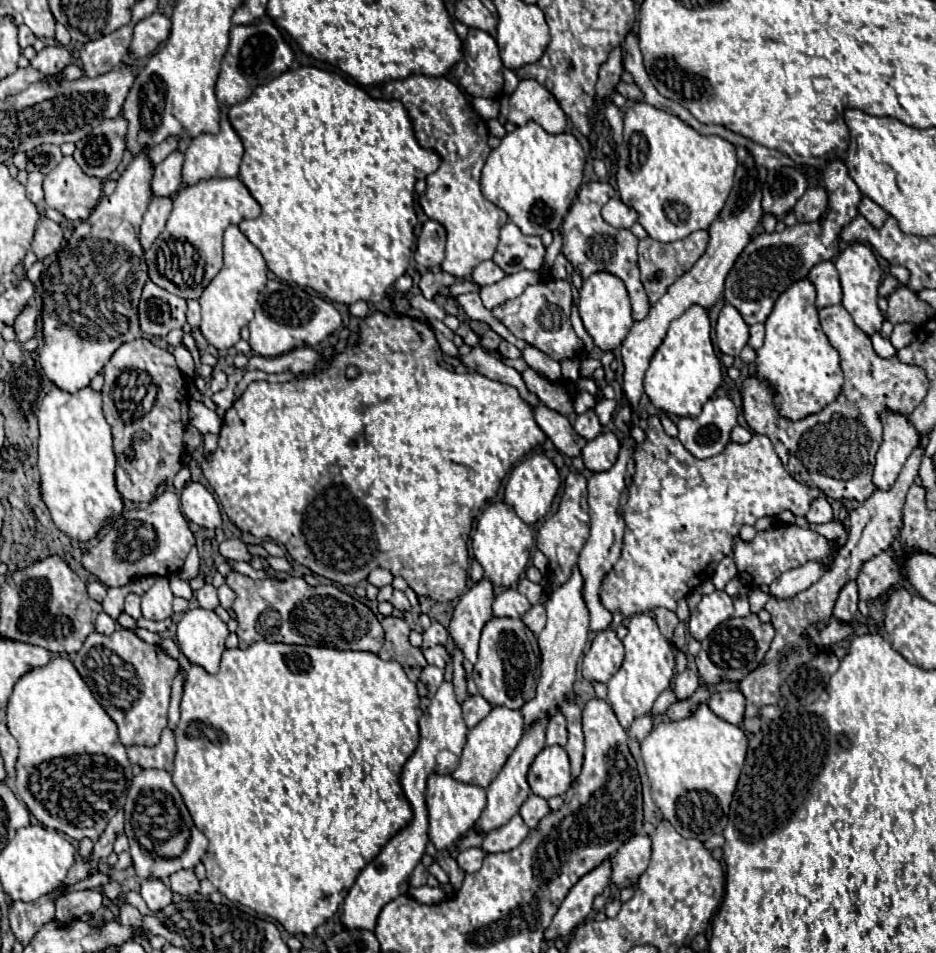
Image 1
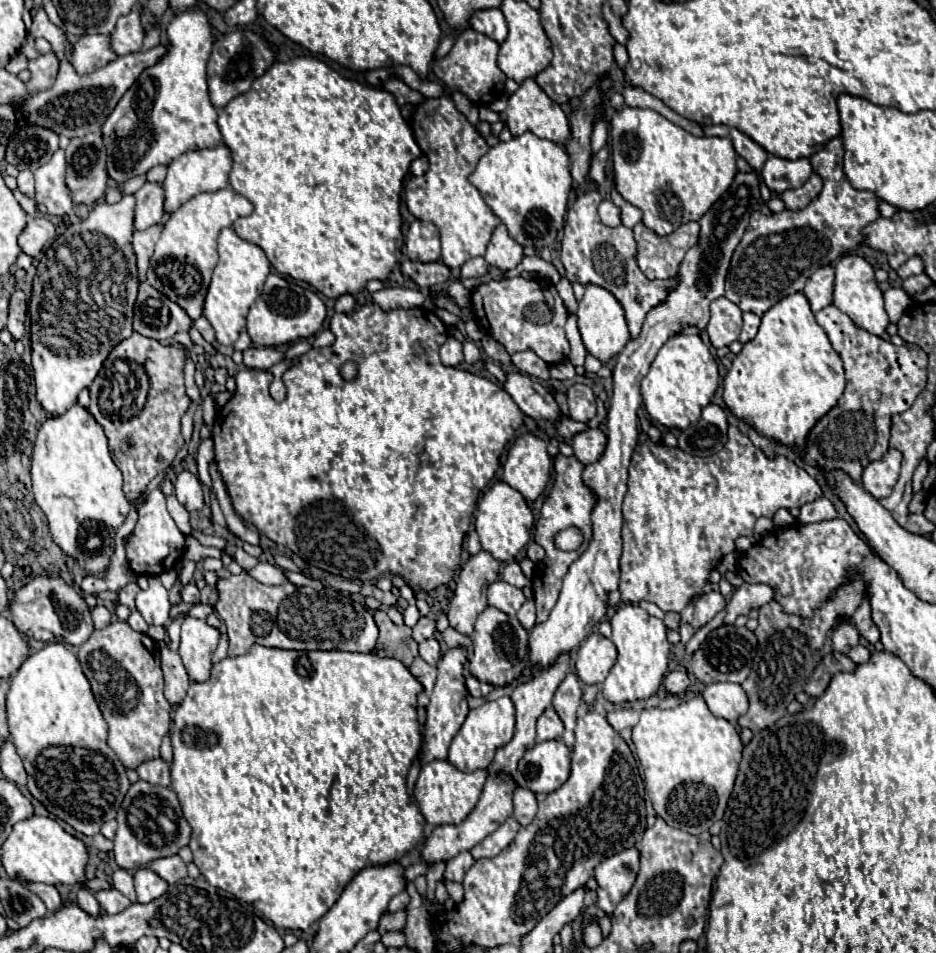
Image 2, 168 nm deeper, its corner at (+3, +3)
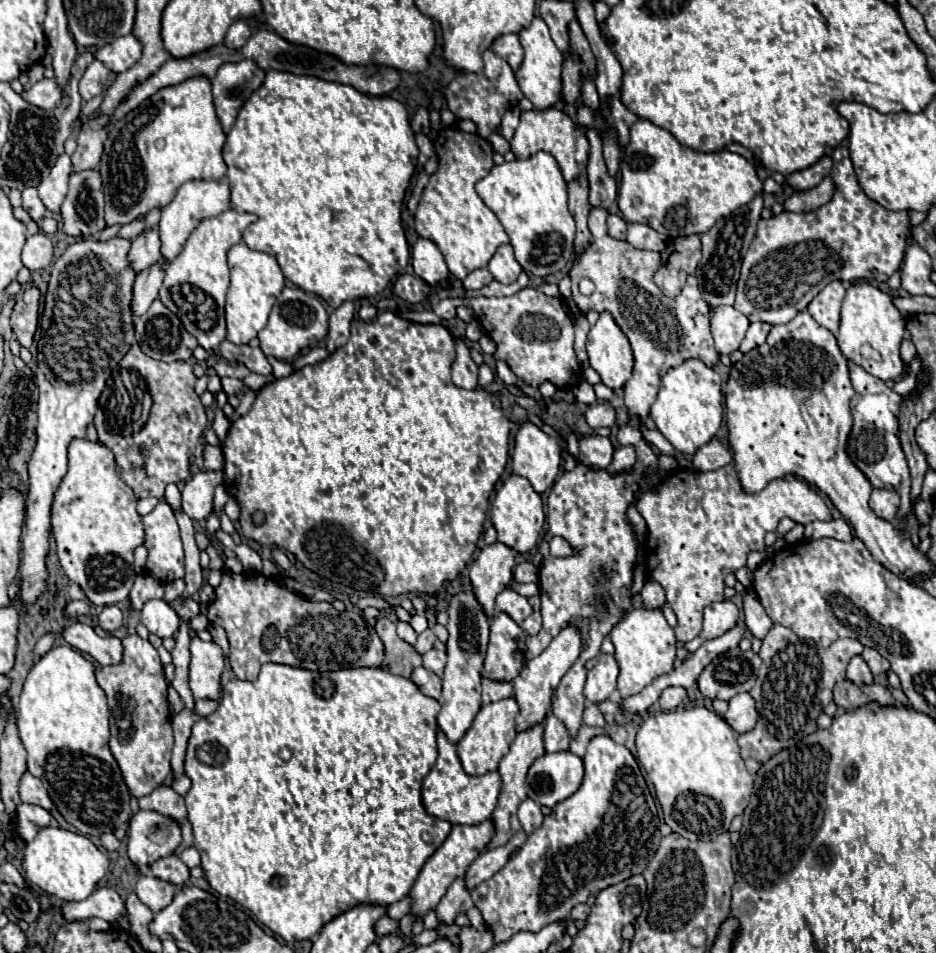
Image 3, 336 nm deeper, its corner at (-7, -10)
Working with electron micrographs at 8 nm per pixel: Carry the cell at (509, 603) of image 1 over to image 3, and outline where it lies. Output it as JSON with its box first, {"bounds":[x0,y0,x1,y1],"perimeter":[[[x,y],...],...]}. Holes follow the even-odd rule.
{"bounds":[496,587,532,625],"perimeter":[[[506,587],[498,597],[496,597],[496,609],[508,613],[518,625],[532,613],[532,607],[526,597],[518,595],[514,589]]]}

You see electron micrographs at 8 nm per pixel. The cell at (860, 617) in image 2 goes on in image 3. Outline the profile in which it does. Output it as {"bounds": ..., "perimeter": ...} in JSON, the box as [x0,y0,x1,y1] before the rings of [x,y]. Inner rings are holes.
{"bounds":[862,649,890,675],"perimeter":[[[864,649],[862,659],[866,659],[866,665],[870,667],[872,675],[882,675],[882,673],[888,673],[888,669],[890,669],[890,663],[874,649]]]}

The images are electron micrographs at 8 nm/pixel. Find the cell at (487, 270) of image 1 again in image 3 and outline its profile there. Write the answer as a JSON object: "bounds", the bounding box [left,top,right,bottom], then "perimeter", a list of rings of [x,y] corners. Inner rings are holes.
{"bounds":[462,269,492,289],"perimeter":[[[476,269],[472,273],[468,273],[468,277],[462,281],[464,289],[480,289],[484,285],[488,285],[492,281],[492,275],[488,273],[488,269]]]}

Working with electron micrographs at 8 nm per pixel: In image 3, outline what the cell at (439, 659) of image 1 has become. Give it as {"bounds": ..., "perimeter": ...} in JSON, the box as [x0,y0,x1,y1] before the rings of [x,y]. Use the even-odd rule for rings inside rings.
{"bounds":[422,649,446,677],"perimeter":[[[430,649],[428,653],[422,655],[422,661],[424,661],[424,667],[428,671],[432,671],[440,677],[442,671],[444,671],[444,665],[446,665],[446,653],[440,651],[440,649]]]}

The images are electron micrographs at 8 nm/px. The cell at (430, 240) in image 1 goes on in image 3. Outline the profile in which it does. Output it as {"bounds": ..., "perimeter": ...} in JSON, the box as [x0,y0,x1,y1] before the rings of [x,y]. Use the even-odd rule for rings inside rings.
{"bounds":[412,237,448,285],"perimeter":[[[422,237],[412,247],[412,267],[414,273],[430,285],[436,285],[448,277],[444,255],[432,241]]]}

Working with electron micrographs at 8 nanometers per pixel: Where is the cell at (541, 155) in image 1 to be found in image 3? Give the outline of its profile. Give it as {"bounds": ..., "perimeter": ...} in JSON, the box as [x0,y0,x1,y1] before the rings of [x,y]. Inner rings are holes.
{"bounds":[476,151,574,277],"perimeter":[[[544,151],[530,159],[496,165],[476,183],[476,193],[504,225],[520,267],[536,277],[562,271],[574,259],[574,219],[568,213],[568,187],[556,159]]]}

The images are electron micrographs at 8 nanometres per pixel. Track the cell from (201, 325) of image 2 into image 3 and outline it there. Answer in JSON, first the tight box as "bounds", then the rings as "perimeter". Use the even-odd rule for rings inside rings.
{"bounds":[220,341,272,375],"perimeter":[[[224,341],[220,345],[222,357],[226,361],[232,363],[232,359],[244,363],[252,373],[260,373],[260,375],[270,375],[272,373],[272,365],[268,363],[268,359],[264,357],[260,347],[250,347],[250,345],[234,345],[230,341]]]}

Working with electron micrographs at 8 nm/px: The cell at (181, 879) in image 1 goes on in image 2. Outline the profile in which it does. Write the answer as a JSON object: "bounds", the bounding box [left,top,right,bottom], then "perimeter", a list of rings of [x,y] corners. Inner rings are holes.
{"bounds":[150,856,188,884],"perimeter":[[[170,856],[170,858],[160,858],[150,864],[150,868],[168,884],[176,884],[188,876],[186,864],[182,862],[180,856]]]}

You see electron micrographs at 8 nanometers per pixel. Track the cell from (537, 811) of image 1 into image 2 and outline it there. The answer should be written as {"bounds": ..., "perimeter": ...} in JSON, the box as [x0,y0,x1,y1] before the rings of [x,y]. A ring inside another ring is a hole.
{"bounds":[514,788,538,826],"perimeter":[[[516,788],[514,790],[514,818],[526,826],[534,820],[536,816],[536,810],[538,810],[538,802],[536,802],[536,796],[530,792],[530,790],[524,790],[524,788]]]}

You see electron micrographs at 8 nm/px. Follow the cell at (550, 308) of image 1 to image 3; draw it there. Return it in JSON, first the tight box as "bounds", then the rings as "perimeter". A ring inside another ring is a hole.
{"bounds":[434,287,580,387],"perimeter":[[[524,287],[520,289],[516,295],[510,297],[478,297],[478,299],[442,299],[436,307],[434,313],[444,321],[444,319],[452,319],[456,317],[456,309],[458,307],[470,307],[476,313],[476,319],[480,321],[482,329],[486,331],[488,337],[492,337],[496,341],[496,353],[494,359],[496,361],[506,361],[510,371],[524,381],[526,385],[532,387],[540,387],[544,381],[550,381],[556,387],[572,387],[578,379],[580,379],[580,363],[574,355],[574,329],[572,329],[572,315],[568,305],[558,299],[558,297],[548,297],[544,293],[540,293],[534,287]]]}

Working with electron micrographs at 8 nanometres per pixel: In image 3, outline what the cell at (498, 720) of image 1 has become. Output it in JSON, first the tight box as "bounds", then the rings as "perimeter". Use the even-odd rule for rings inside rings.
{"bounds":[456,697,518,775],"perimeter":[[[514,697],[480,707],[478,715],[472,721],[472,727],[466,731],[466,735],[456,745],[458,757],[468,775],[484,775],[488,771],[498,769],[500,759],[506,755],[506,751],[510,749],[510,743],[514,741],[514,735],[516,735],[516,713],[518,713],[518,703]]]}

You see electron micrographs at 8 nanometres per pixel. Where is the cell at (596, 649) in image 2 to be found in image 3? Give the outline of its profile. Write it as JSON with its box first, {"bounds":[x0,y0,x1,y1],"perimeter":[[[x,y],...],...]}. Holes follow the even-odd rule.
{"bounds":[584,655,618,703],"perimeter":[[[600,655],[598,663],[588,671],[584,697],[592,703],[602,703],[616,695],[616,677],[618,677],[618,663],[614,655]]]}

